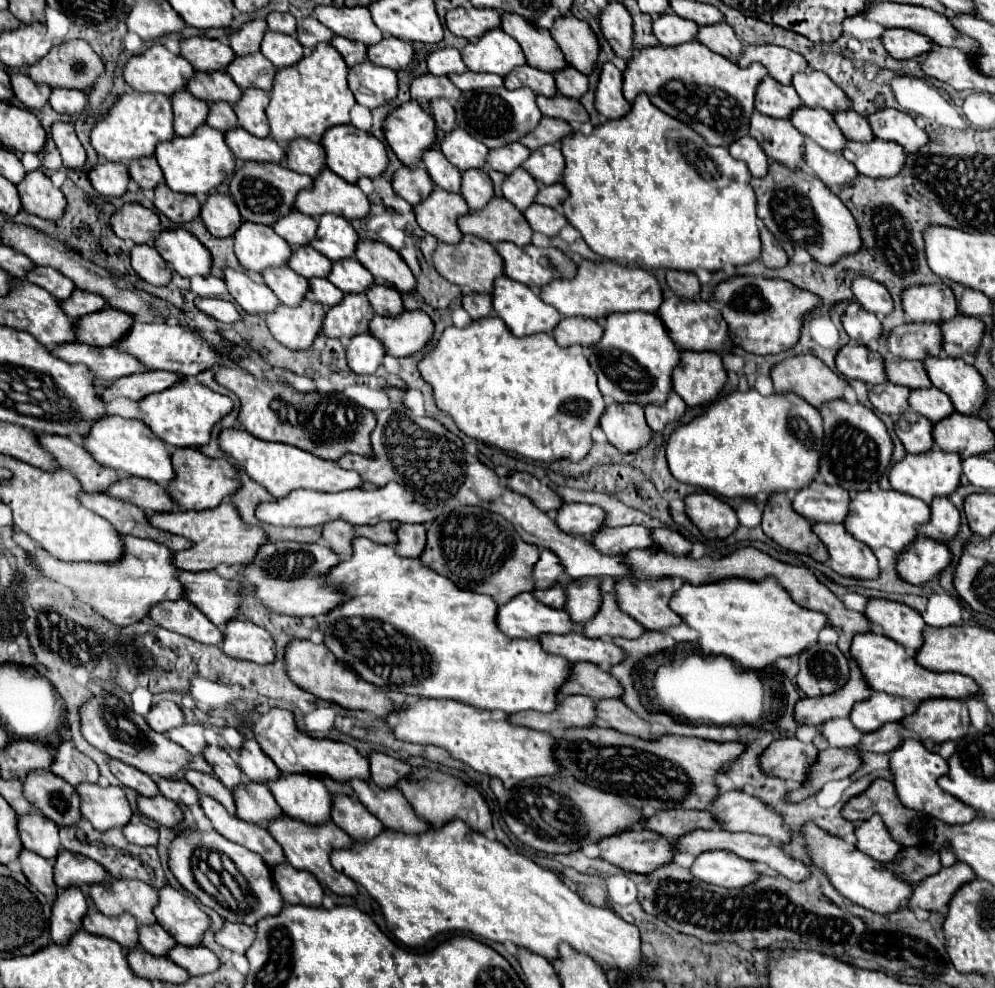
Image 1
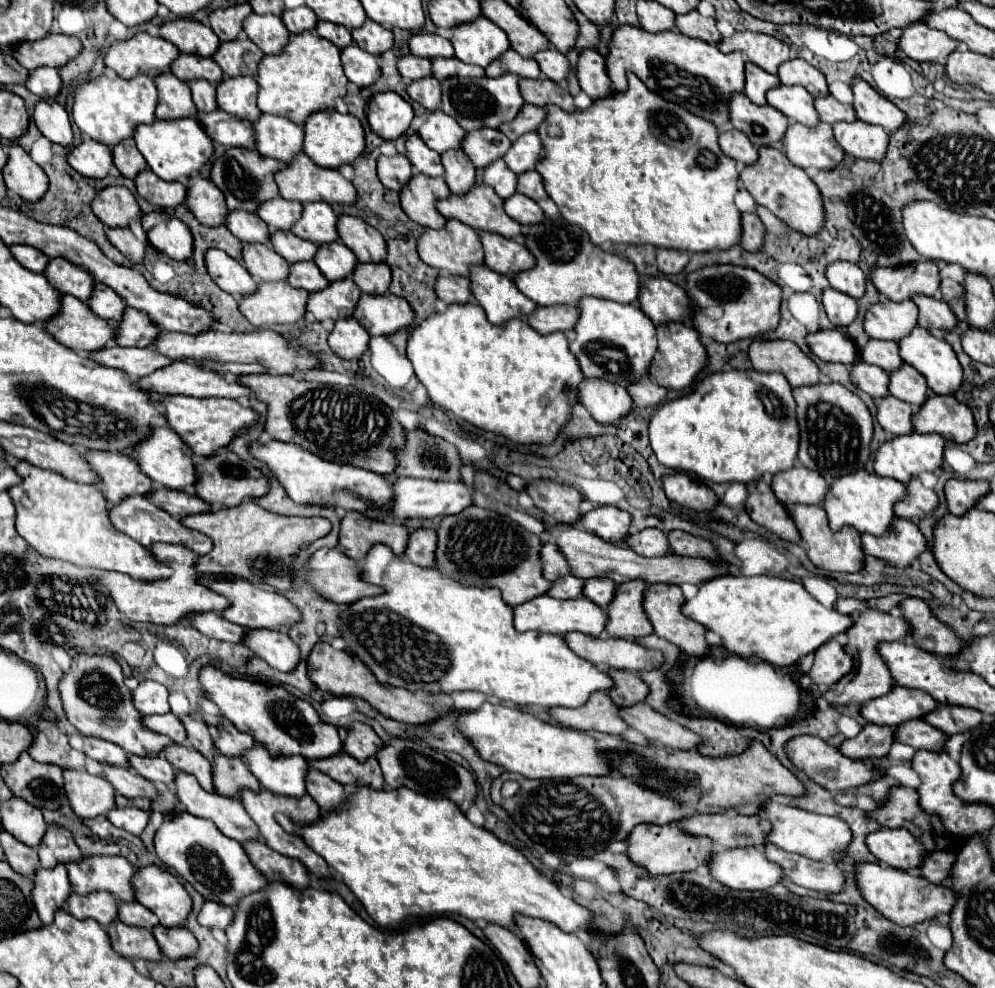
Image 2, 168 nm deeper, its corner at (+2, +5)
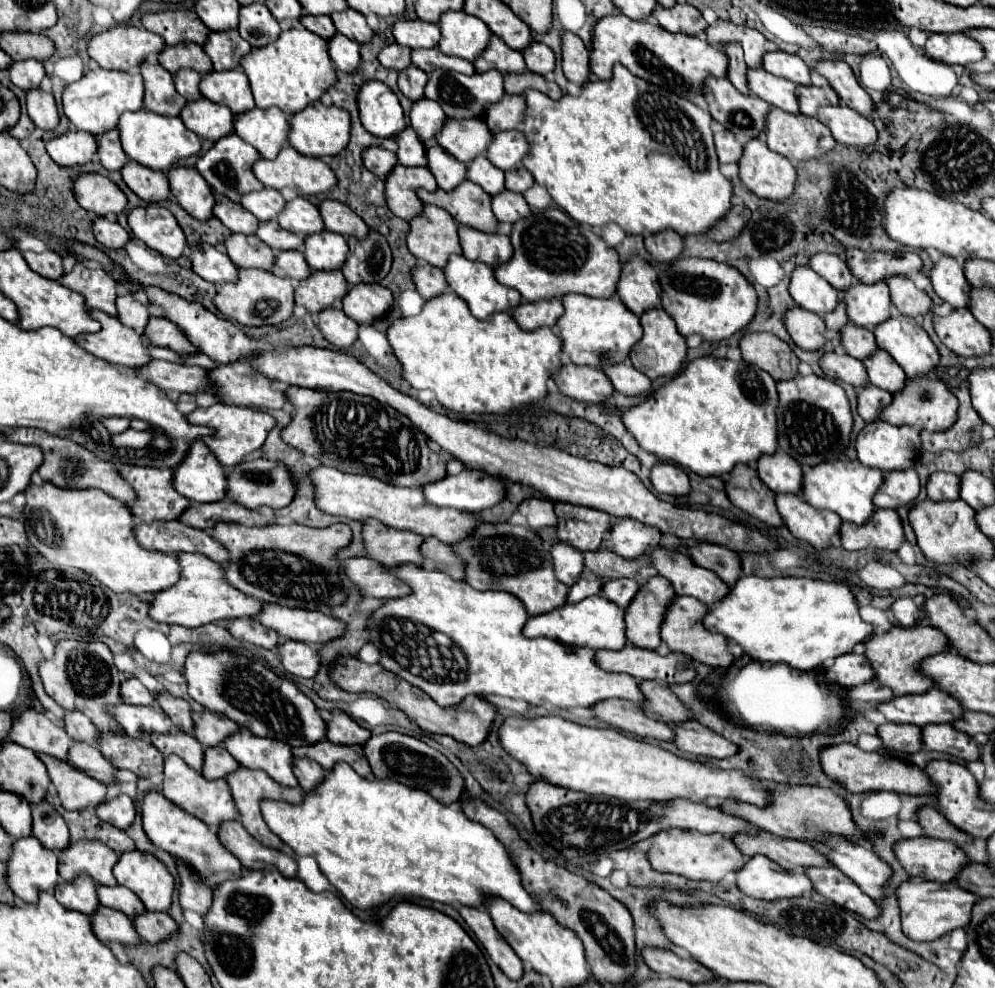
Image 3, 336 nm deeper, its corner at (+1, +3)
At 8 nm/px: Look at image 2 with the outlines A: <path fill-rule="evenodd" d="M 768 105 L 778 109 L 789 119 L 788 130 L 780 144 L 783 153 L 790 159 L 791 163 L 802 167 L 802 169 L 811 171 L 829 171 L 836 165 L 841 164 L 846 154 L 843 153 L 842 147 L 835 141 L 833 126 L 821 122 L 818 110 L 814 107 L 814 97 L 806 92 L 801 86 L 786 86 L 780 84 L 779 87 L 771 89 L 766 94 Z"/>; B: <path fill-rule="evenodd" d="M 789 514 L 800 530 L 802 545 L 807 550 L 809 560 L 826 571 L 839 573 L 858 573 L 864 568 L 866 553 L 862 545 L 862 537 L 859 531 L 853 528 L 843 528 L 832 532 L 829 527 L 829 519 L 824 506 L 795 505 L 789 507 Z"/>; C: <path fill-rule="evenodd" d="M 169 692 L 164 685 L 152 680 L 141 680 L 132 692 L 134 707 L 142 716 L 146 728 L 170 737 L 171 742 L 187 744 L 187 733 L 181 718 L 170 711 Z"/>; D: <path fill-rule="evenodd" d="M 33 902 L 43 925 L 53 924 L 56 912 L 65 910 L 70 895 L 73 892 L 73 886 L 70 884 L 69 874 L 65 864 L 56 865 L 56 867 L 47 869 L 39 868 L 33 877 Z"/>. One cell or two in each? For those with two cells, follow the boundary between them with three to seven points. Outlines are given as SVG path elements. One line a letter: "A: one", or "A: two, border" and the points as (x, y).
A: two, border (789, 120), (796, 120), (807, 127), (813, 127), (820, 122)
B: one
C: two, border (170, 712), (156, 714), (142, 716)
D: one

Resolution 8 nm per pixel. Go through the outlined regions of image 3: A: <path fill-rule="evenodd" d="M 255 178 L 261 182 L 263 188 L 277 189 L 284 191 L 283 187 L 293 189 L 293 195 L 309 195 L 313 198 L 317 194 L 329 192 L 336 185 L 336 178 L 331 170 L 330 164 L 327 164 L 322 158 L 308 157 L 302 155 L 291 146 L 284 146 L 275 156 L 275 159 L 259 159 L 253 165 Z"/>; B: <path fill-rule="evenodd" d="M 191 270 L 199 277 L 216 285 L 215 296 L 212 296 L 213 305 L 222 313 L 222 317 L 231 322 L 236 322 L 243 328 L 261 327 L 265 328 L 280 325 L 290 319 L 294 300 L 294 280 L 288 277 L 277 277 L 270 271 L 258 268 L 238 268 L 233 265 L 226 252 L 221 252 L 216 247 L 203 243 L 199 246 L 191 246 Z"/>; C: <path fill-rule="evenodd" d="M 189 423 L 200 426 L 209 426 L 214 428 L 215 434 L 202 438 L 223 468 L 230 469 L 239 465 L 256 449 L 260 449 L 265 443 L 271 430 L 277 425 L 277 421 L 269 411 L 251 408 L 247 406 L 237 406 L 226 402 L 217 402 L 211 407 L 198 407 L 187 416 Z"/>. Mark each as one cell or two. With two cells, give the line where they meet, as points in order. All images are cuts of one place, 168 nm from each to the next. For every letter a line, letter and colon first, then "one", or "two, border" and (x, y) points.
A: one
B: two, border (237, 267), (233, 280), (216, 286)
C: one

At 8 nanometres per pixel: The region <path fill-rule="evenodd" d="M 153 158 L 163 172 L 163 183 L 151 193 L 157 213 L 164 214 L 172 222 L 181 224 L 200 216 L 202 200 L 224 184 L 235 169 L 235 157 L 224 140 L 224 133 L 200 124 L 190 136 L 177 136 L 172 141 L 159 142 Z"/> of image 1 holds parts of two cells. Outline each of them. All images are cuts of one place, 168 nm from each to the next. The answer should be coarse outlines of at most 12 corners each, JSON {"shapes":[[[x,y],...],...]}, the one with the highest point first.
{"shapes":[[[200,124],[159,142],[163,183],[200,200],[224,184],[235,157],[224,133]],[[165,183],[151,198],[157,213],[181,224],[200,216],[202,200]]]}

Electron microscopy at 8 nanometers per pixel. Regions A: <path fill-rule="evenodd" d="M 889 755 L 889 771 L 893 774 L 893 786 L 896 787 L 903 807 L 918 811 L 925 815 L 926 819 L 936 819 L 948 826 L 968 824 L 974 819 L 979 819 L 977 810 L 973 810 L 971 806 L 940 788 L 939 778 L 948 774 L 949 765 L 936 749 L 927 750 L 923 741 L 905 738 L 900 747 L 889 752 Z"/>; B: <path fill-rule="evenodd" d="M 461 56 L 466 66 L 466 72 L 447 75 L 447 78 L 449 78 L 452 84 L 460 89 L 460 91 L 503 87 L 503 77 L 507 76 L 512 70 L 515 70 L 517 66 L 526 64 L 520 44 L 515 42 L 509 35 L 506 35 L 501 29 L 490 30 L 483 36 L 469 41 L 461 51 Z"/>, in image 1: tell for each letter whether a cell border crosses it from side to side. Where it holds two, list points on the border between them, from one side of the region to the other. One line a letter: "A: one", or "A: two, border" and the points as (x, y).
A: one
B: two, border (466, 69), (496, 73), (502, 77)

